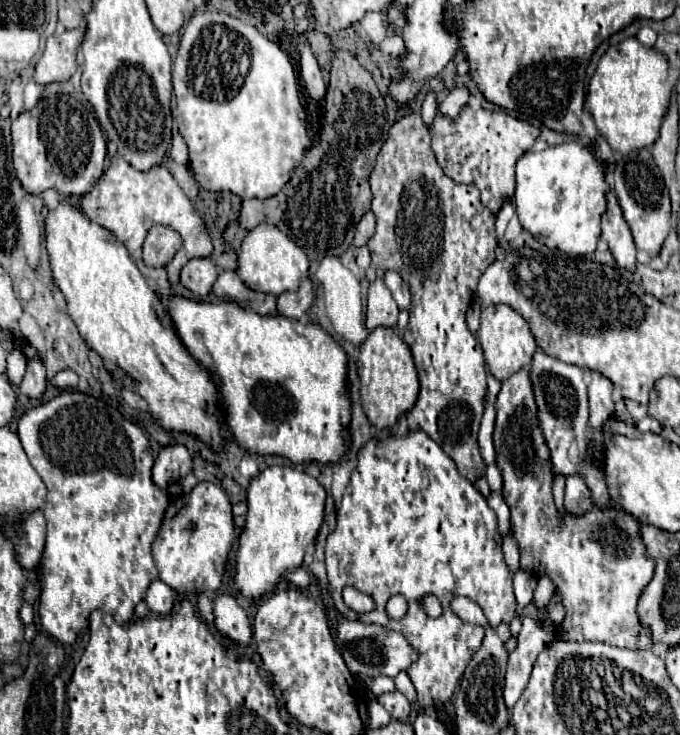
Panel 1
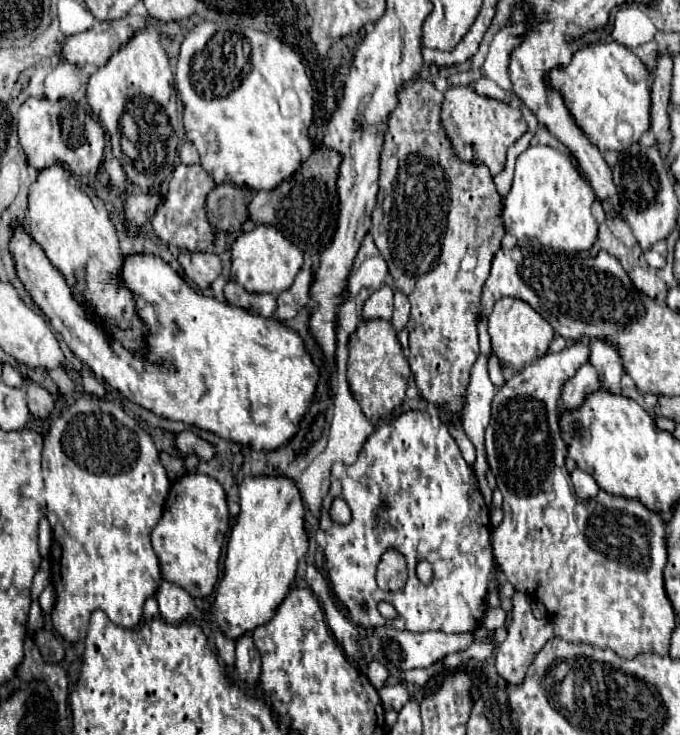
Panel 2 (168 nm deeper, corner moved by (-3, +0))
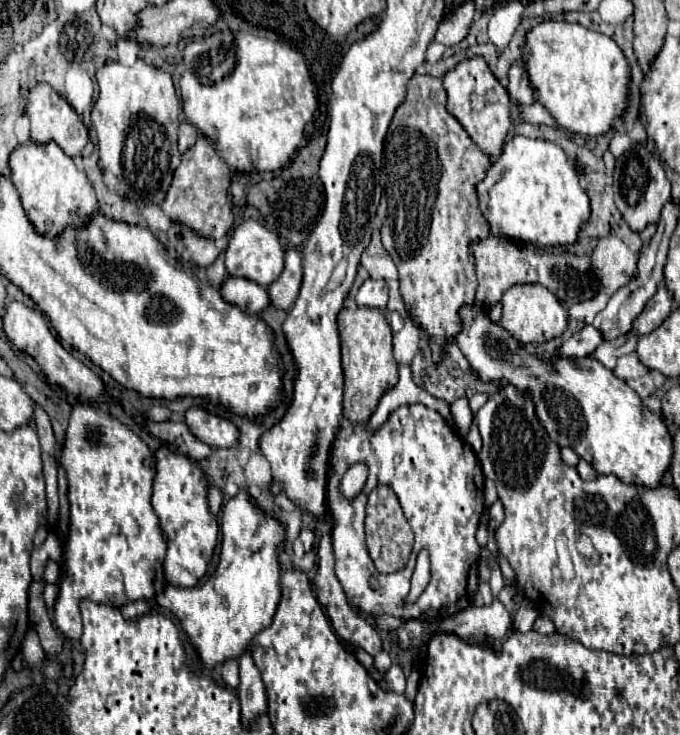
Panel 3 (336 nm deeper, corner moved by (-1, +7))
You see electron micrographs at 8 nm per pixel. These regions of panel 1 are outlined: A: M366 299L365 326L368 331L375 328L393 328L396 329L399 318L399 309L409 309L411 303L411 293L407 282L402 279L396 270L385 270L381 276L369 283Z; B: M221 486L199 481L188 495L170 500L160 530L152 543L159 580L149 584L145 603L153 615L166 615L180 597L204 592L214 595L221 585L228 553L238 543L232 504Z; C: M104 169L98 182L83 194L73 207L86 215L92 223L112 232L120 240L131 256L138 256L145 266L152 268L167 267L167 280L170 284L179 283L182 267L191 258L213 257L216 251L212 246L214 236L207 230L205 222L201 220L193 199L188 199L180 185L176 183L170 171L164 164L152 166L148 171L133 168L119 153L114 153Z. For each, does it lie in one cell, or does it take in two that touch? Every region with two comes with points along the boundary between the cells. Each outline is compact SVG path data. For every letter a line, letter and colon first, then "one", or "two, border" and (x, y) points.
A: two, border (381, 275), (383, 283), (399, 308)
B: two, border (159, 579), (170, 587), (180, 596)
C: two, border (139, 254), (140, 245), (153, 225), (171, 227), (179, 235), (181, 244), (167, 266)

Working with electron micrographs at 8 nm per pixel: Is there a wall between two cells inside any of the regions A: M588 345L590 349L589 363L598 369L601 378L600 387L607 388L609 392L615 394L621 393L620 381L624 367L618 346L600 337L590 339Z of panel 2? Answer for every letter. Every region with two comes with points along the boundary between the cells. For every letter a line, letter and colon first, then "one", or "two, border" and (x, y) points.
A: one

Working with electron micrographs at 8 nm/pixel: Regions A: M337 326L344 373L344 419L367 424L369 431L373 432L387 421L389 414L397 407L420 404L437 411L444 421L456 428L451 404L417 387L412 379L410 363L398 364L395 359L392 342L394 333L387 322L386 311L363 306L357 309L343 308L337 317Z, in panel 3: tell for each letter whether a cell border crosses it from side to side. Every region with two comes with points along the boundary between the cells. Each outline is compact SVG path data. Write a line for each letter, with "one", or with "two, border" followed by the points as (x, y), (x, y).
A: two, border (398, 364), (398, 380), (378, 401), (372, 415), (365, 423)

